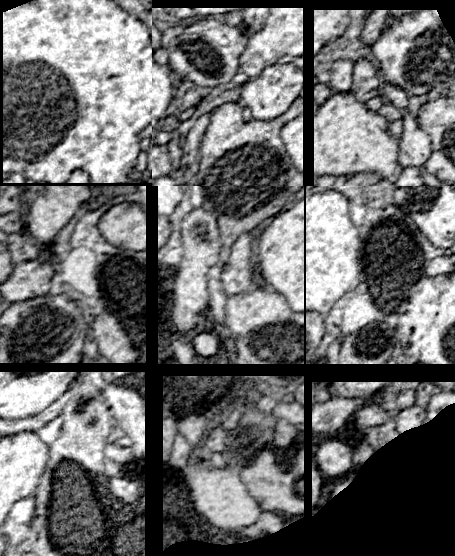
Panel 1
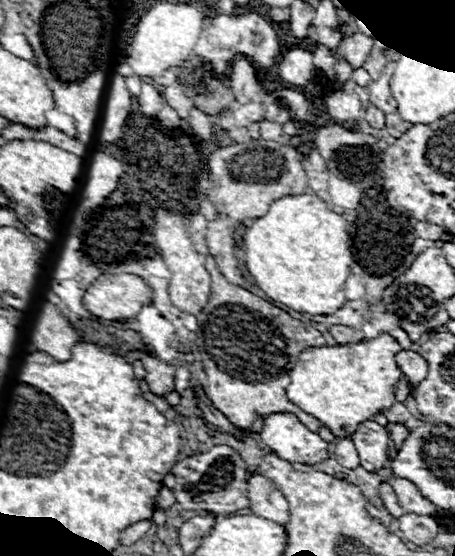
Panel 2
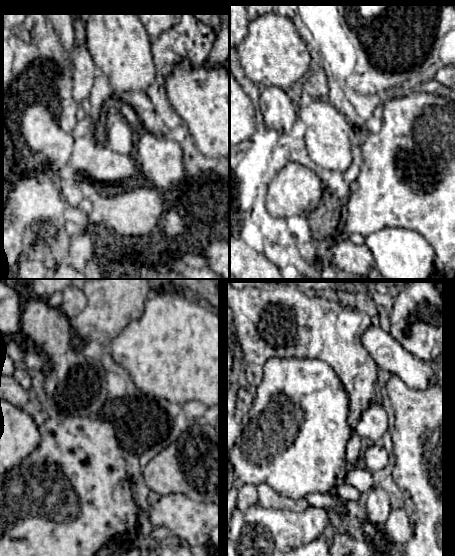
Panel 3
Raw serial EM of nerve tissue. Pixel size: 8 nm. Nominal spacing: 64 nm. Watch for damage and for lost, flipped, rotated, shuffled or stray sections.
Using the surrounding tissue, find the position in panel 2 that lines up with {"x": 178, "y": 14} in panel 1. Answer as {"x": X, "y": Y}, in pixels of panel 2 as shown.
{"x": 197, "y": 522}

